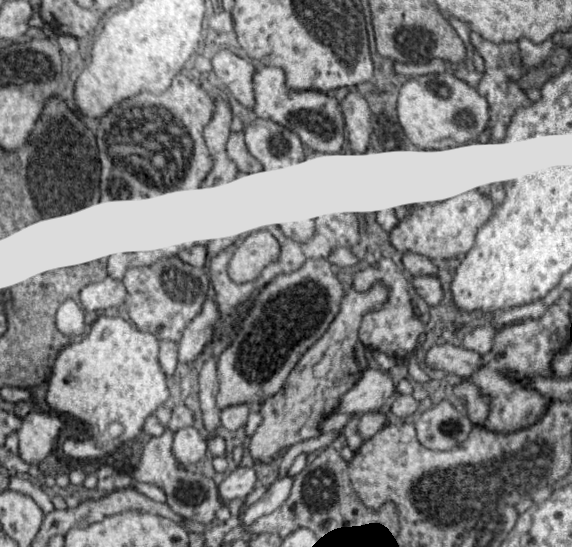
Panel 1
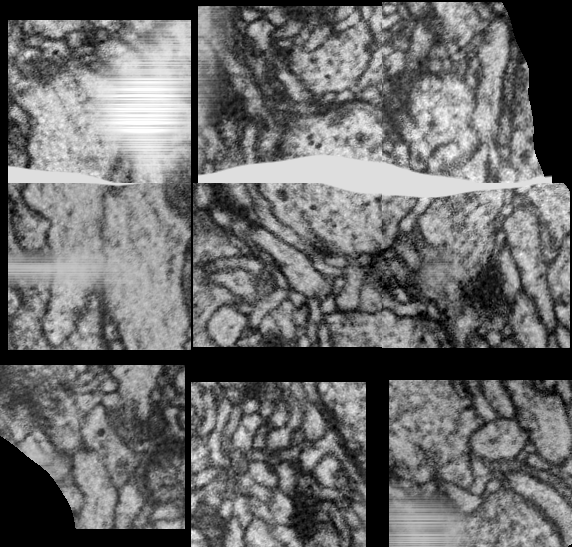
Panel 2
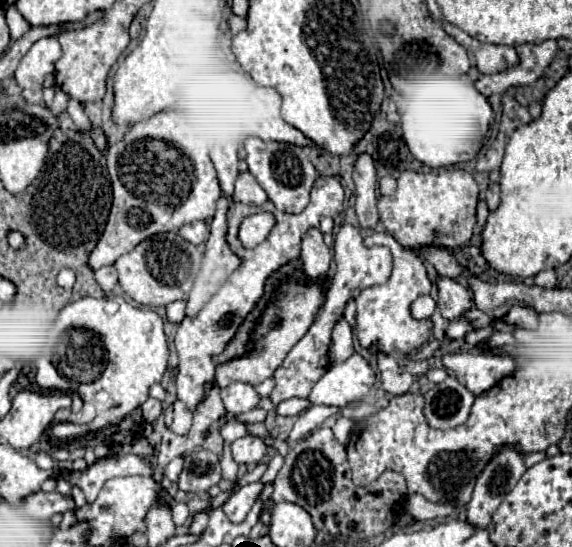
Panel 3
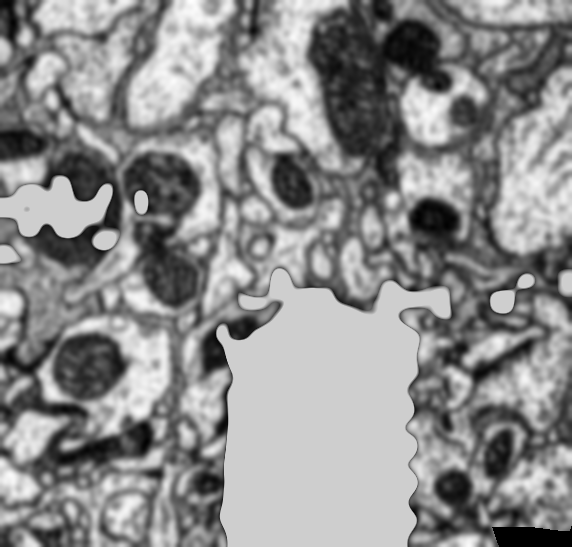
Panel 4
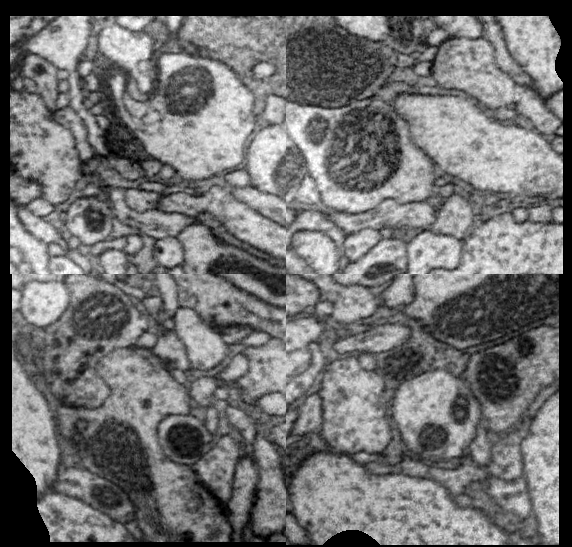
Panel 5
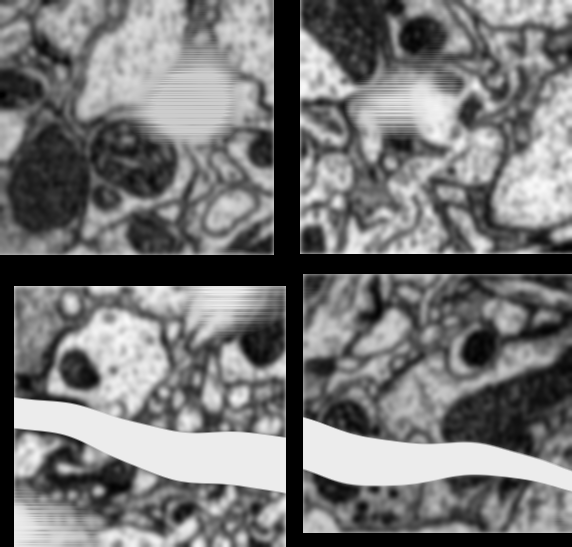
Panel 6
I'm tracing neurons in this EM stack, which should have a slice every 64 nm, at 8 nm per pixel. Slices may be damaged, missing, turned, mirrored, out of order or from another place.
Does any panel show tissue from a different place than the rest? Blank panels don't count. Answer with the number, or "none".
2

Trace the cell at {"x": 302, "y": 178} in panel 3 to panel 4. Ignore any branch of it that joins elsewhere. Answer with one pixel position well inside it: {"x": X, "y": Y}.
{"x": 287, "y": 184}

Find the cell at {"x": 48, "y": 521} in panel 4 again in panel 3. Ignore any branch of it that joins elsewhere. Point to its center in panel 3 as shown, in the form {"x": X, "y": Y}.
{"x": 42, "y": 506}

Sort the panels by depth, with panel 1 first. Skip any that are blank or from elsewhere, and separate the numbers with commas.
1, 6, 5, 3, 4

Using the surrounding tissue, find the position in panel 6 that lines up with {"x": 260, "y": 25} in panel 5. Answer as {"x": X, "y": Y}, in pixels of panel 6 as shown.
{"x": 25, "y": 294}

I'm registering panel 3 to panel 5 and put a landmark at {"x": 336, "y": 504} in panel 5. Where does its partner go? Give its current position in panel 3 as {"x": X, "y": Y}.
{"x": 524, "y": 234}

